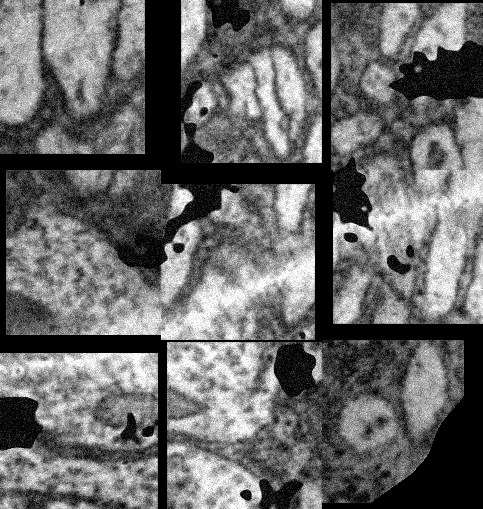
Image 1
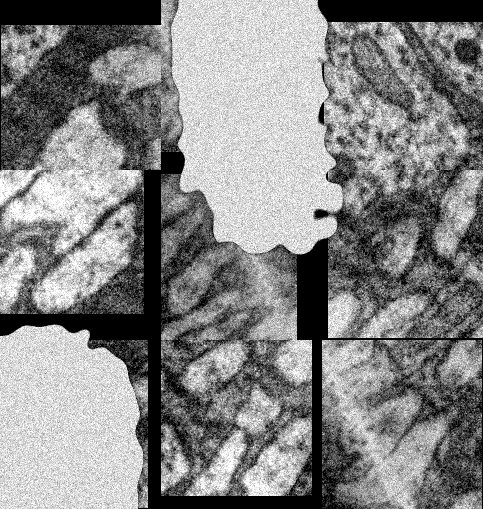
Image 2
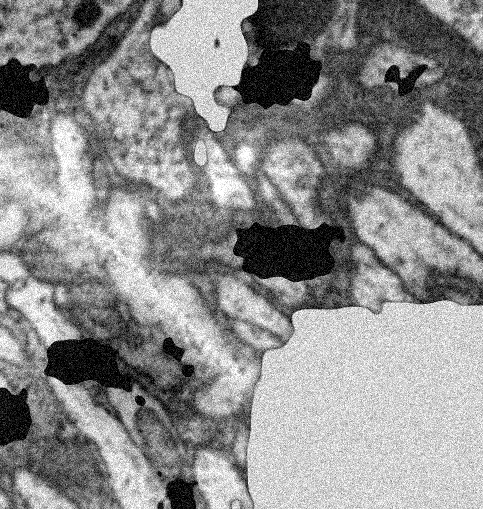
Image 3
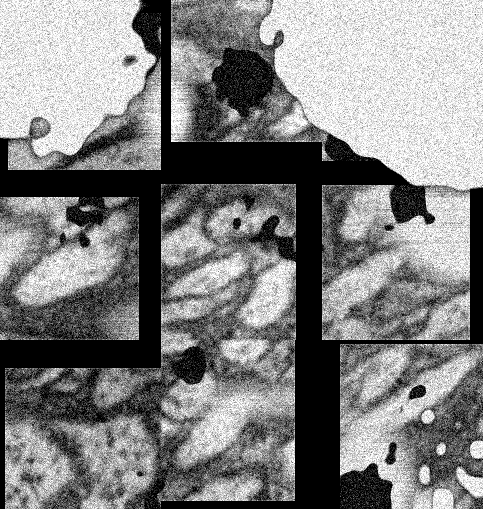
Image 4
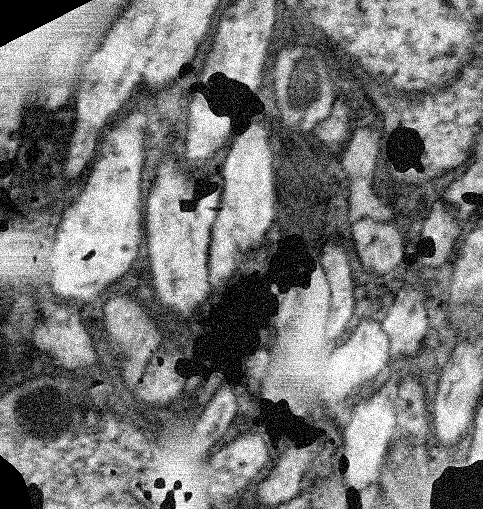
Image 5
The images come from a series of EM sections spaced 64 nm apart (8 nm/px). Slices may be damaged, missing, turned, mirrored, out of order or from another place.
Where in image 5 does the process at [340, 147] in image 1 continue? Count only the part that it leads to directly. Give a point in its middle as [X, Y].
[407, 322]

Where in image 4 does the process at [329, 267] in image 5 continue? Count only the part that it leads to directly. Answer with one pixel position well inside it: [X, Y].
[192, 309]

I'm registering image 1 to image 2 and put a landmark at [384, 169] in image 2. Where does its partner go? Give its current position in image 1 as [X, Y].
[220, 348]

